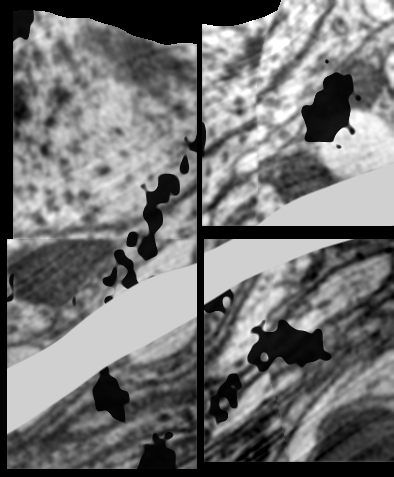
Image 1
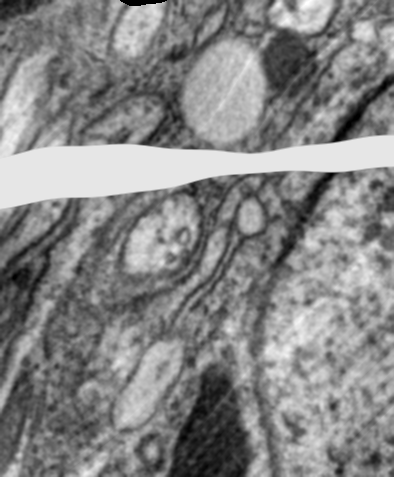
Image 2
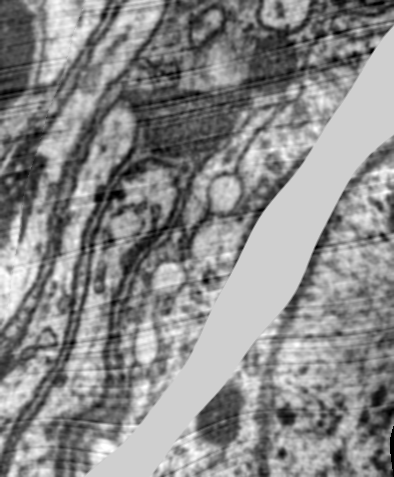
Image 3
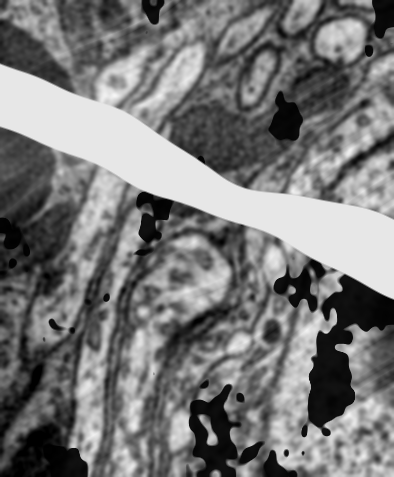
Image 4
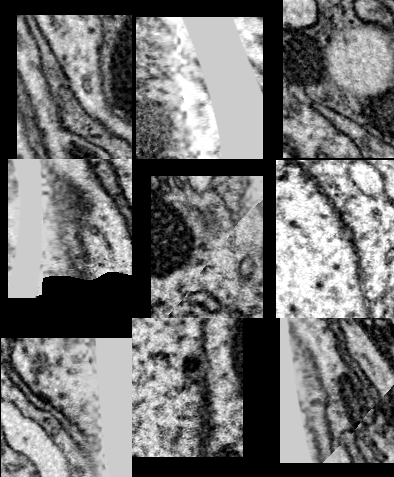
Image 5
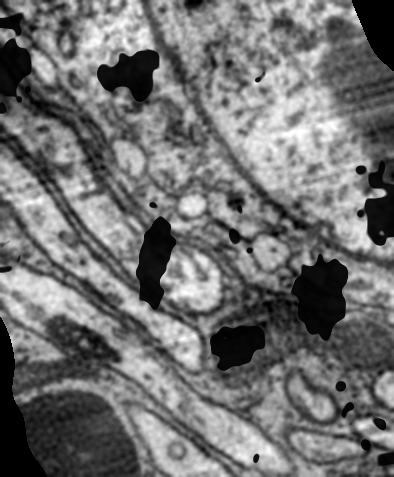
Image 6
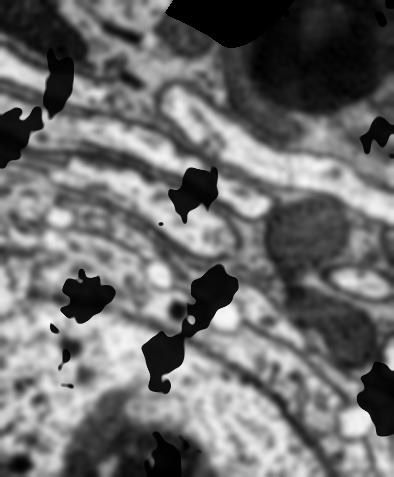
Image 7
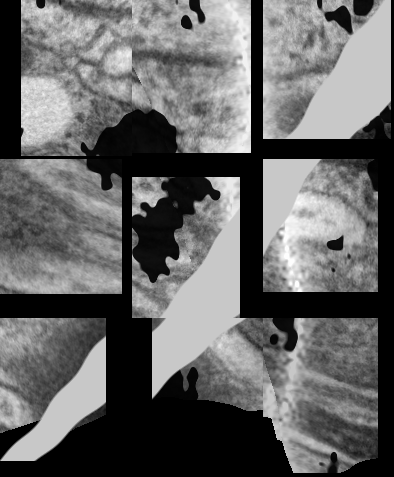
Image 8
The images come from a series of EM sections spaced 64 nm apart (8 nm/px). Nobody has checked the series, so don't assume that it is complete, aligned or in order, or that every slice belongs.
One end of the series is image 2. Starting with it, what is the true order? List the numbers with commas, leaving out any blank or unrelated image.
2, 8, 1, 5, 3, 6, 4, 7

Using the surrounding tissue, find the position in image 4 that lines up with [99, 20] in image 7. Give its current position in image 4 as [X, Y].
[21, 411]

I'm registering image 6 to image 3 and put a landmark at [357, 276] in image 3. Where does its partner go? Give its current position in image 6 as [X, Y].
[317, 190]

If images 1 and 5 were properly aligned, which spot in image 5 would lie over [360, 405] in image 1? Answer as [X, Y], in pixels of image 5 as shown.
[117, 75]

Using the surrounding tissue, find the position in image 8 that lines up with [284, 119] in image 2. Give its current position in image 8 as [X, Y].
[46, 55]

